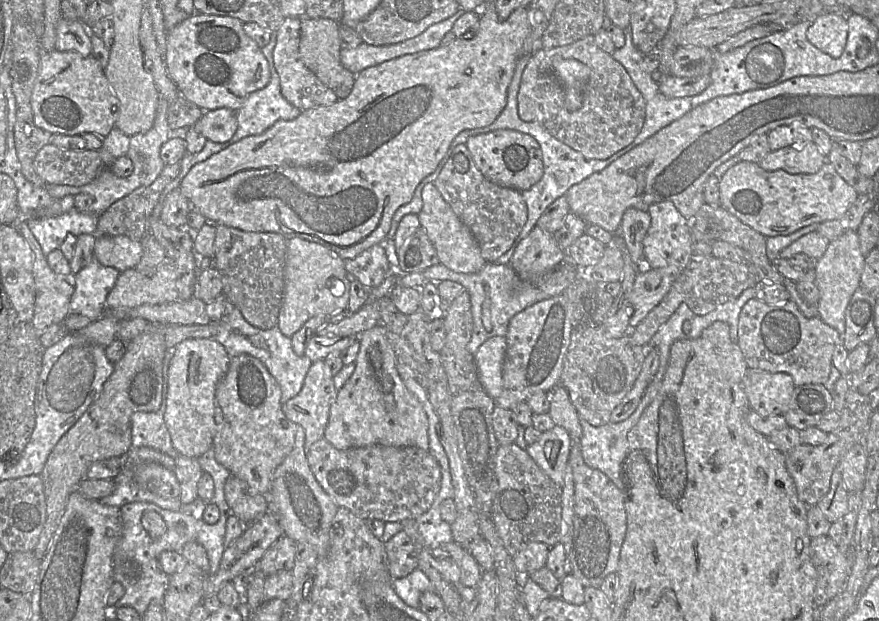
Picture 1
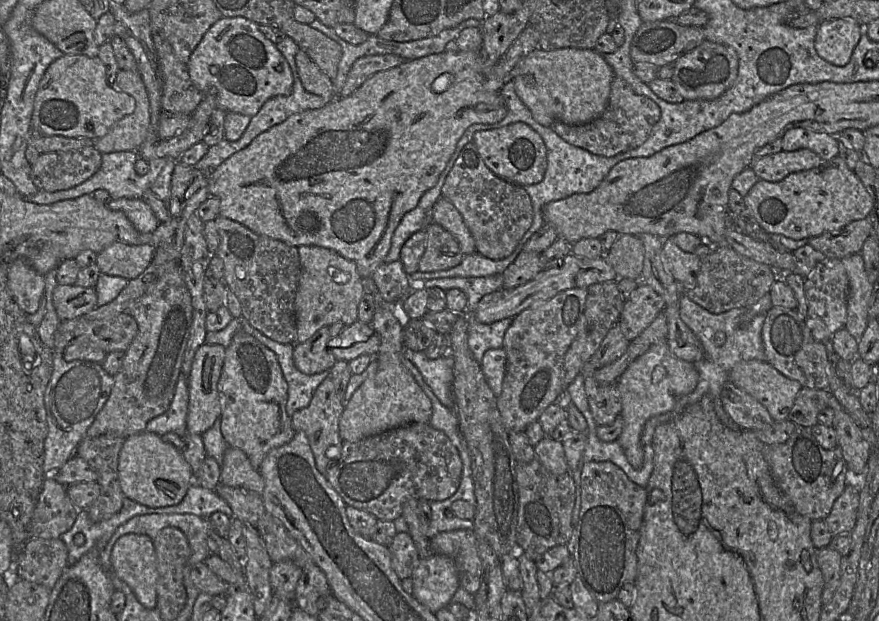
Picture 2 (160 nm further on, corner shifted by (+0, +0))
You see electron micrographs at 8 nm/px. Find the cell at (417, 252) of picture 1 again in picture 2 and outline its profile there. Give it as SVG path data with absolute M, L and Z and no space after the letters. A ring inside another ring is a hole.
M430 223L424 229L427 233L427 241L419 261L420 272L447 270L461 263L464 254L449 231L436 223Z

